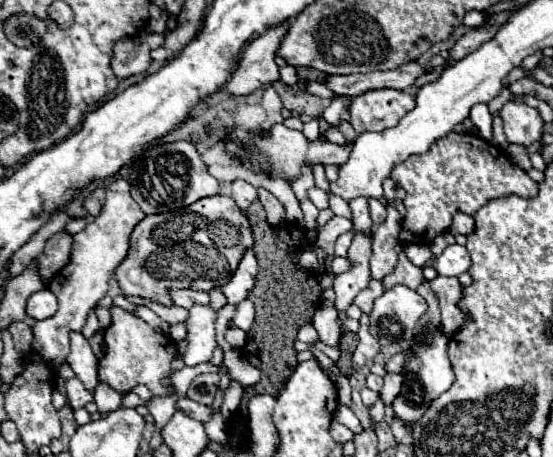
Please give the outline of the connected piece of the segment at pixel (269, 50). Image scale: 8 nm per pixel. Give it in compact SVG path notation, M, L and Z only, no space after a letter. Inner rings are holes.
M288 22L270 26L262 36L258 36L246 46L238 70L224 86L230 94L248 96L254 90L258 90L262 84L272 84L280 80L280 72L276 70L274 56L288 28L290 28Z

